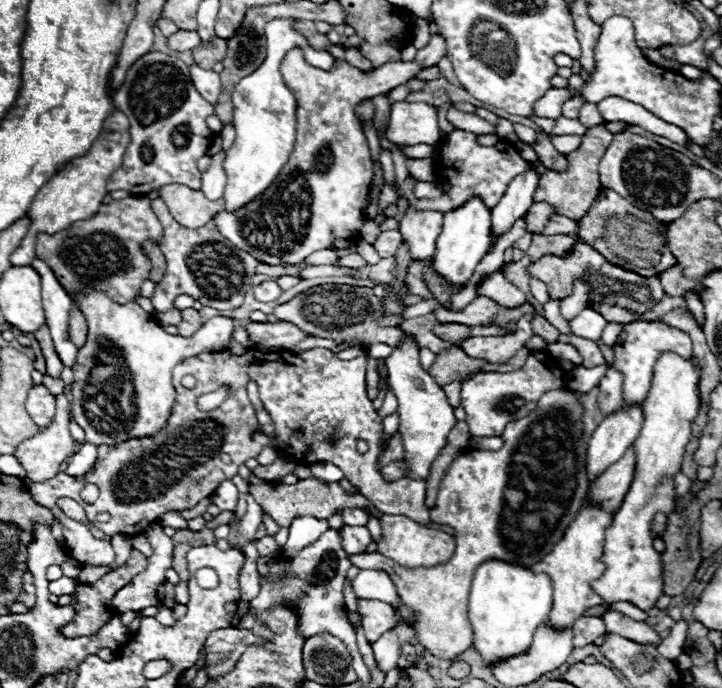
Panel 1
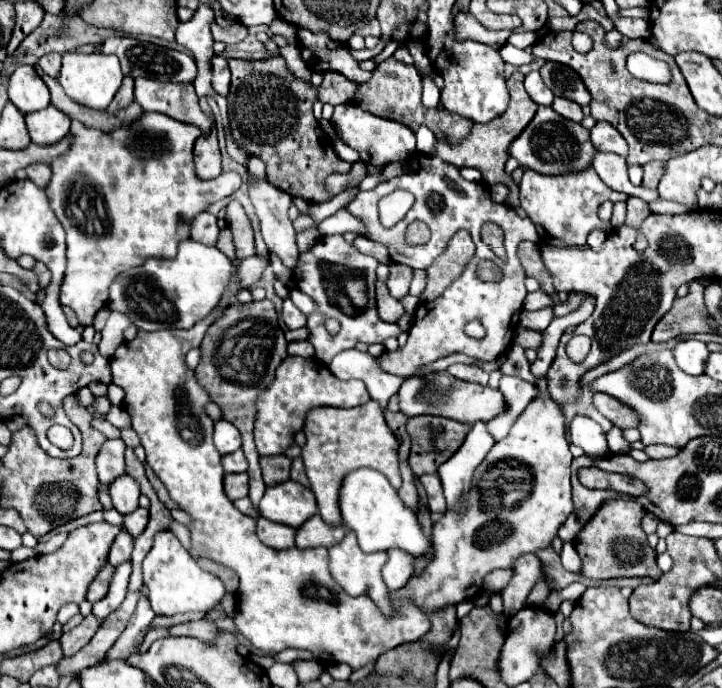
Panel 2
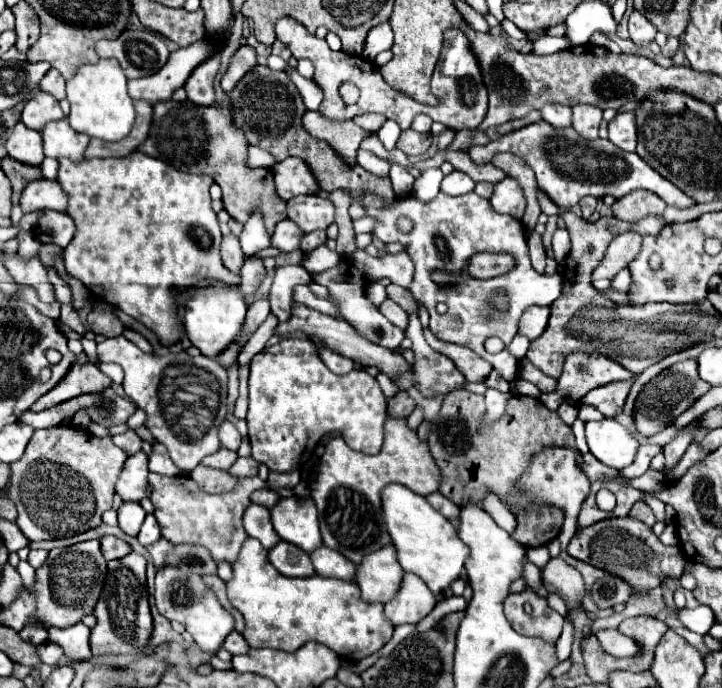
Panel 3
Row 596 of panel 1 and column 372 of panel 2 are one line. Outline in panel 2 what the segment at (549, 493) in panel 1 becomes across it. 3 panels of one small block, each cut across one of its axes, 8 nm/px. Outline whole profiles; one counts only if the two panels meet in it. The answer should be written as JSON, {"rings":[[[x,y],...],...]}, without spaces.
{"rings":[[[366,402],[364,406],[358,408],[312,408],[306,414],[304,422],[304,434],[306,434],[306,444],[302,446],[302,460],[304,468],[308,468],[308,480],[310,480],[310,490],[316,496],[318,502],[318,512],[328,524],[340,522],[340,510],[338,510],[338,492],[340,492],[340,482],[344,480],[344,474],[350,470],[368,466],[378,472],[384,472],[384,476],[394,484],[398,490],[402,486],[400,470],[398,470],[398,440],[396,436],[388,430],[380,406],[376,402]]]}

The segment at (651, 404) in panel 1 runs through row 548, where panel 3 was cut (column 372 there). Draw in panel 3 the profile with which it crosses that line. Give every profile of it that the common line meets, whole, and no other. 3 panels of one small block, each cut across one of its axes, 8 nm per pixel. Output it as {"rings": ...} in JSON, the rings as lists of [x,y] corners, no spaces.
{"rings":[[[246,538],[240,554],[236,558],[236,566],[232,564],[232,578],[226,582],[228,598],[232,606],[244,616],[246,628],[242,632],[244,640],[250,648],[274,648],[284,652],[294,652],[304,642],[320,642],[334,650],[340,658],[358,662],[366,656],[376,654],[384,644],[390,642],[394,626],[382,614],[382,604],[368,604],[360,598],[360,588],[354,582],[340,580],[340,578],[322,578],[318,574],[308,578],[286,578],[278,574],[278,570],[268,562],[266,548],[256,538]]]}

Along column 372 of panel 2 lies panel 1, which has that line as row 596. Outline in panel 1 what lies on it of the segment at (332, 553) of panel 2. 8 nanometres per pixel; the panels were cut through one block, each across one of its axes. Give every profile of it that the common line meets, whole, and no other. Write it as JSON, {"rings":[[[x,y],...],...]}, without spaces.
{"rings":[[[582,500],[580,510],[576,512],[574,520],[566,528],[558,544],[554,544],[552,552],[532,566],[534,572],[550,572],[550,578],[554,580],[554,600],[552,600],[552,610],[550,610],[550,624],[554,624],[554,628],[572,626],[582,616],[582,612],[590,606],[608,608],[611,605],[604,602],[590,588],[590,582],[594,582],[606,570],[600,556],[602,556],[604,532],[612,526],[612,520],[614,520],[614,512],[608,512],[600,506],[598,508],[586,506],[586,502]]]}

